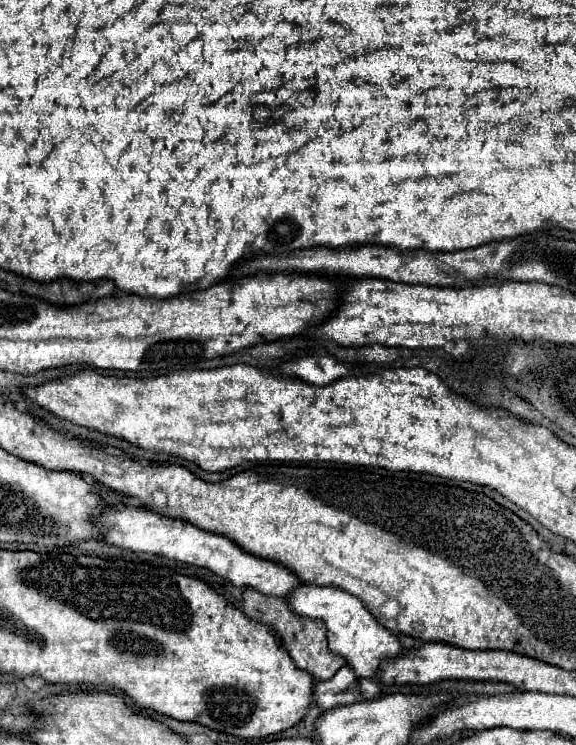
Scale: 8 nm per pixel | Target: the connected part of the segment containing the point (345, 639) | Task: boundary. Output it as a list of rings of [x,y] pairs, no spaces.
[[[299,585],[285,597],[289,611],[293,611],[297,617],[303,619],[315,619],[323,621],[327,627],[327,641],[329,641],[329,651],[335,655],[341,655],[349,667],[355,671],[359,679],[363,677],[373,677],[379,663],[387,657],[399,655],[399,639],[393,635],[389,629],[385,629],[367,609],[365,605],[335,587],[317,587],[317,585]]]

